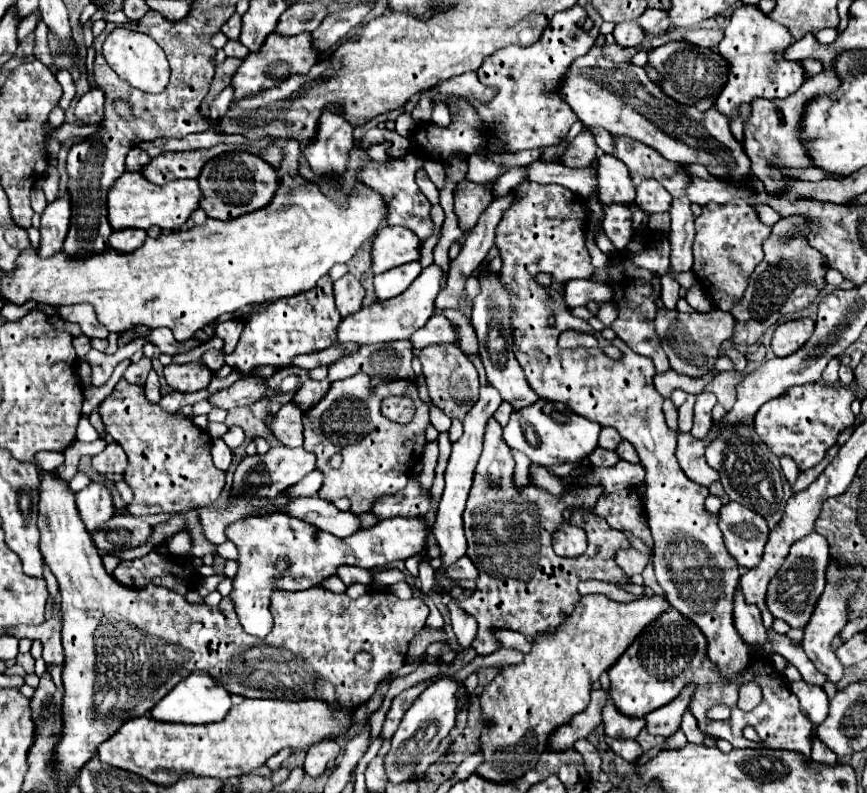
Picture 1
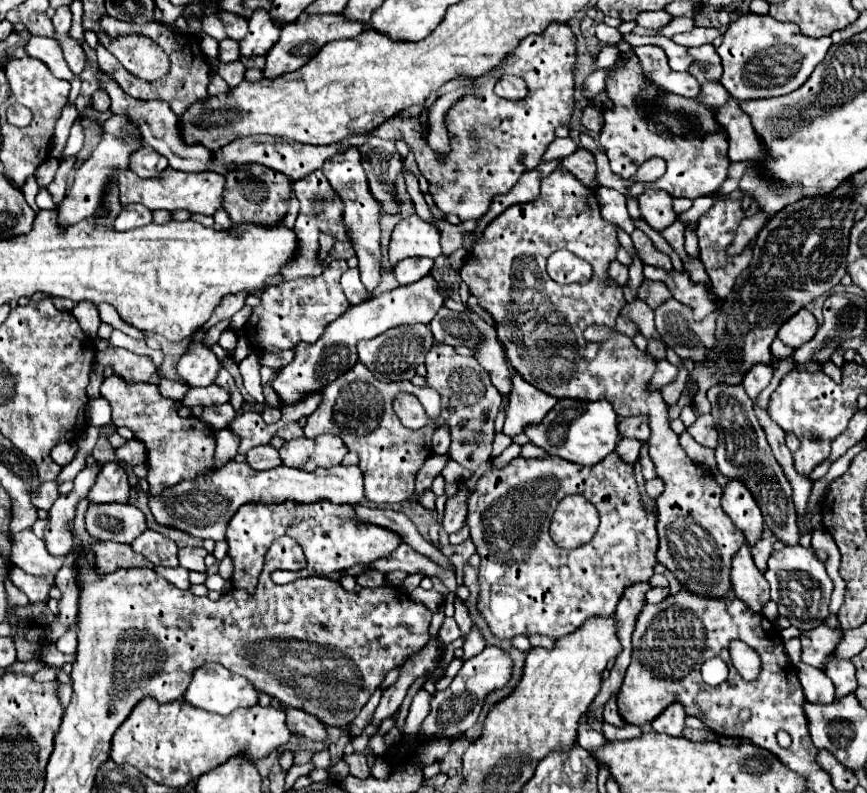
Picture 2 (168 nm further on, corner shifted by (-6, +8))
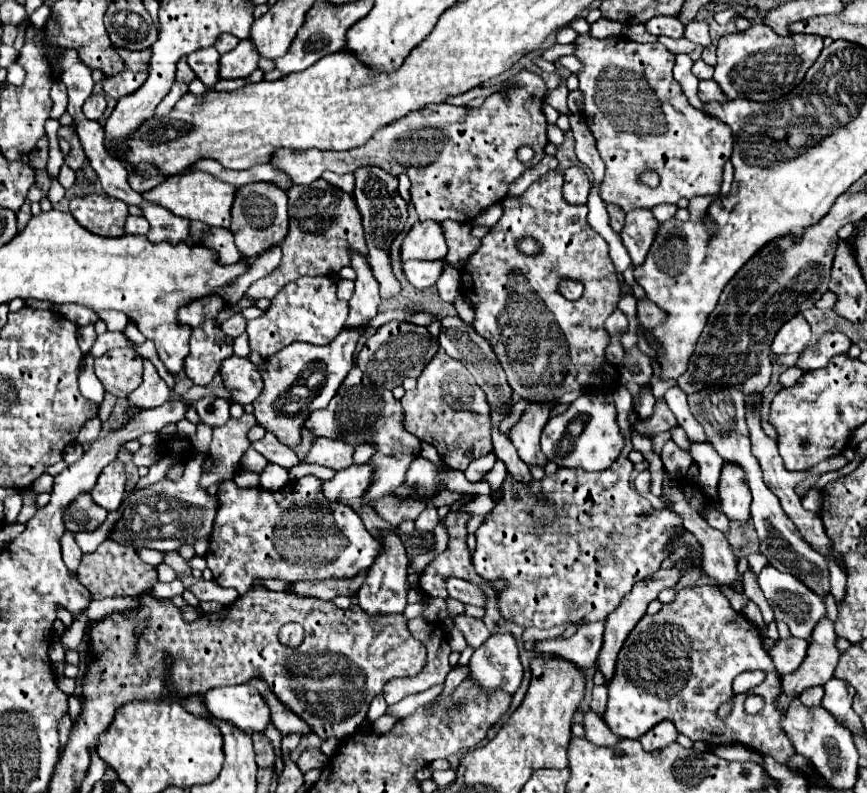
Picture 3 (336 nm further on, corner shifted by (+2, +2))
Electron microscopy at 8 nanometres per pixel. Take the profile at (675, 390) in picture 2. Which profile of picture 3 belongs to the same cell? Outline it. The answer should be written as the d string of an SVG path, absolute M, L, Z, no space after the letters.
M661 399L661 401L655 403L653 417L649 421L637 421L635 427L637 427L637 431L641 435L645 435L645 433L653 433L655 435L659 431L671 431L671 429L675 429L677 427L677 419L671 413L671 409L667 407L667 403Z

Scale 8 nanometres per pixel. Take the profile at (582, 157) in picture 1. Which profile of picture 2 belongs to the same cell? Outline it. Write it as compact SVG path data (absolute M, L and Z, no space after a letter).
M579 147L573 155L565 157L561 161L561 165L565 169L569 169L583 185L591 185L593 183L593 177L595 177L595 159L593 159L593 153L585 147Z

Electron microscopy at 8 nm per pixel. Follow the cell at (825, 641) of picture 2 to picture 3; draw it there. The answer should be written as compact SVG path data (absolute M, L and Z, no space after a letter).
M789 637L789 639L777 639L775 645L767 651L777 675L787 675L793 673L805 659L805 651L807 651L809 641L805 639L797 639L797 637Z

